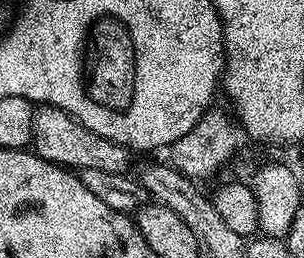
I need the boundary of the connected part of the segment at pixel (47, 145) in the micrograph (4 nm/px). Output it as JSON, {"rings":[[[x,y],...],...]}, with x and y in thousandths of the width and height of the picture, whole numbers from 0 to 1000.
{"rings":[[[141,399],[118,407],[102,574],[118,605],[151,616],[164,636],[204,640],[240,663],[309,647],[322,663],[421,671],[441,609],[438,581],[418,578],[411,562],[336,539],[336,523],[309,523],[296,492],[270,492],[270,477],[257,477],[257,461],[243,461],[217,430],[204,430],[184,407]]]}

